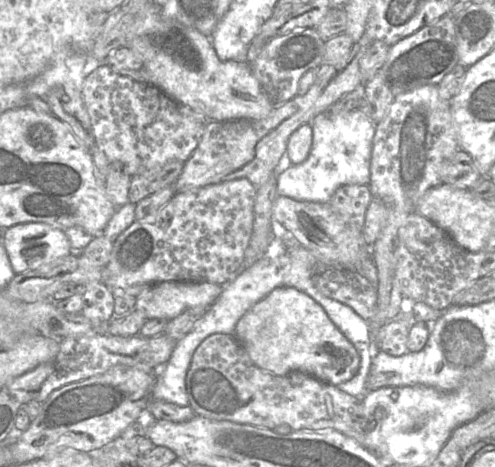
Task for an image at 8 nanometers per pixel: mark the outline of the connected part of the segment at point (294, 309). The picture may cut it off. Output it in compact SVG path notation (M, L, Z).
M292 287L275 288L255 303L238 321L234 336L256 366L276 376L299 371L338 386L352 379L360 365L357 350L329 319L324 309L309 295Z

